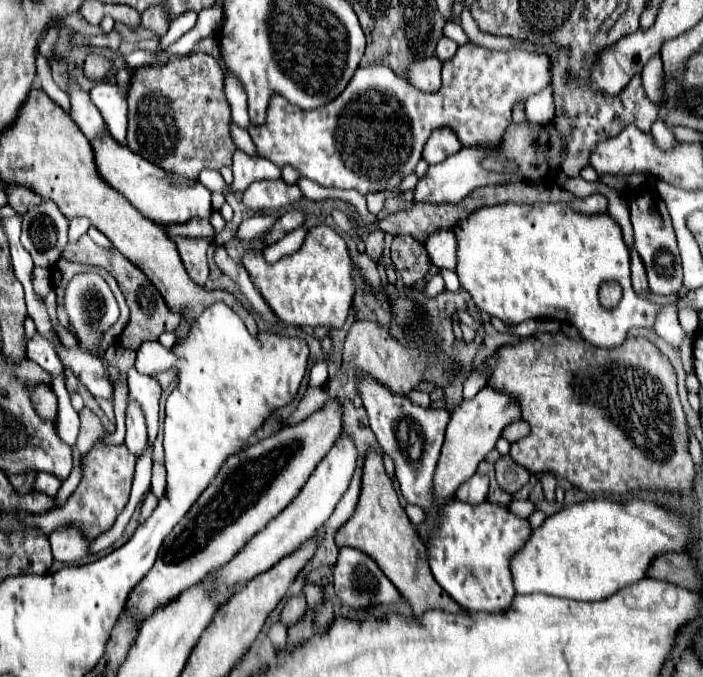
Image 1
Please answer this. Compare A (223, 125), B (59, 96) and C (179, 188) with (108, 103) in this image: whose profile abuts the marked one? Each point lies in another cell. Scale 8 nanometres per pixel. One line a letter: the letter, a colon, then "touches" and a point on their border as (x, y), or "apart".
A: touches (126, 117)
B: apart
C: touches (116, 140)

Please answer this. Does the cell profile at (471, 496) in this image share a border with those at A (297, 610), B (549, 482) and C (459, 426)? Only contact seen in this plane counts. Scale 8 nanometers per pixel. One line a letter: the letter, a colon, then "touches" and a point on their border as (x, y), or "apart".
A: apart
B: apart
C: touches (462, 483)

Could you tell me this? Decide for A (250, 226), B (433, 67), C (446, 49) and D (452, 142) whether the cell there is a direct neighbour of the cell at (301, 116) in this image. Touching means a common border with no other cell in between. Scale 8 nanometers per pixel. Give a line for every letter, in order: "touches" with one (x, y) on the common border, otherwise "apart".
A: apart
B: touches (427, 92)
C: touches (452, 57)
D: touches (440, 127)

